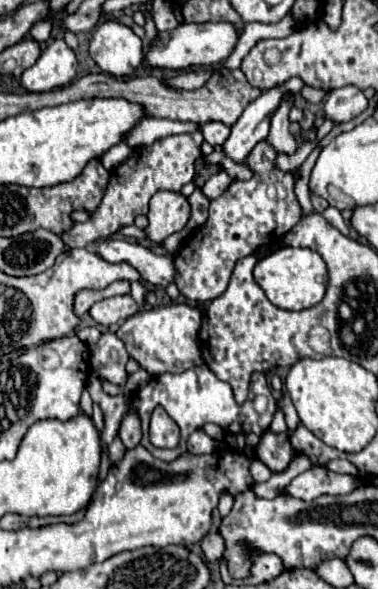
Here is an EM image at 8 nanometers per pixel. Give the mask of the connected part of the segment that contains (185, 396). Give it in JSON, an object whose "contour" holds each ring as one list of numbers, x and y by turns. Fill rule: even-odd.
{"contour":[[196,366,196,368,190,368,182,374,162,374,162,376,150,378,148,384,138,390,138,396,132,398,130,408,142,420,142,446,164,462,172,462,176,456,180,456,182,454,182,440,186,440,194,430,198,430,200,426,204,426,208,422,218,424,220,428,224,428,224,432,232,432,232,434,244,432,244,422,246,422,246,414,244,414,242,406,234,400,232,386,228,382,218,380,216,374,212,374,212,370,208,366],[156,406,162,406,168,412,168,416,180,426,180,444,172,450,154,448,148,440,148,422,150,422,152,410]]}

